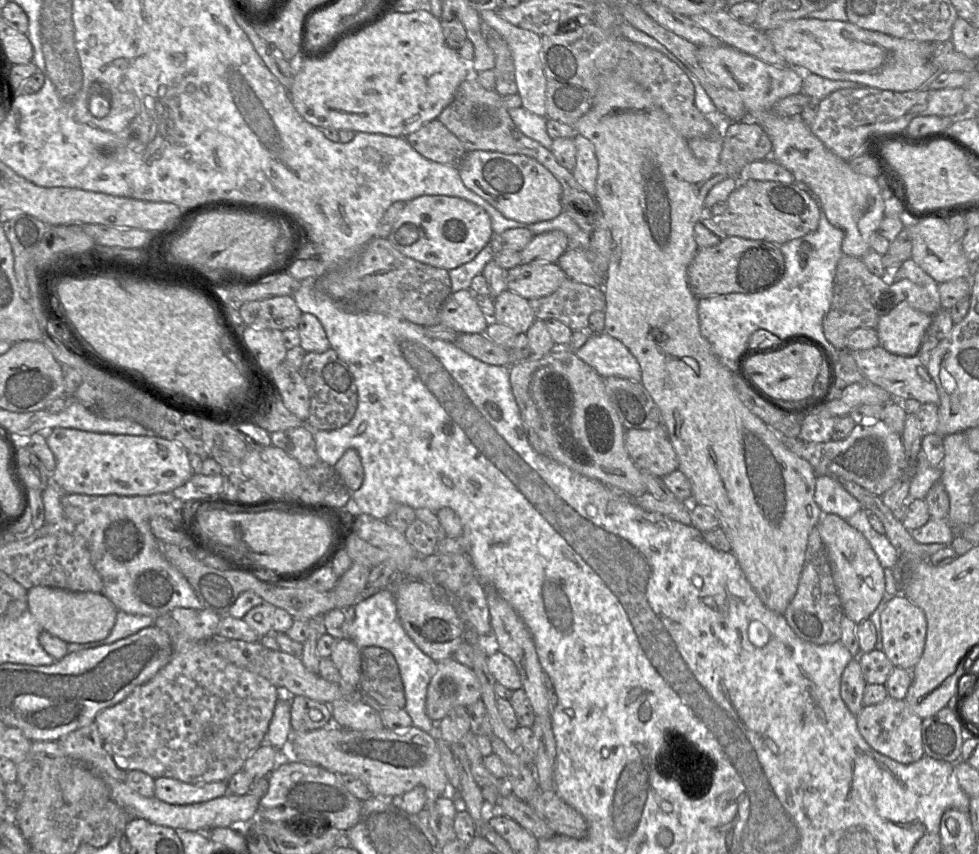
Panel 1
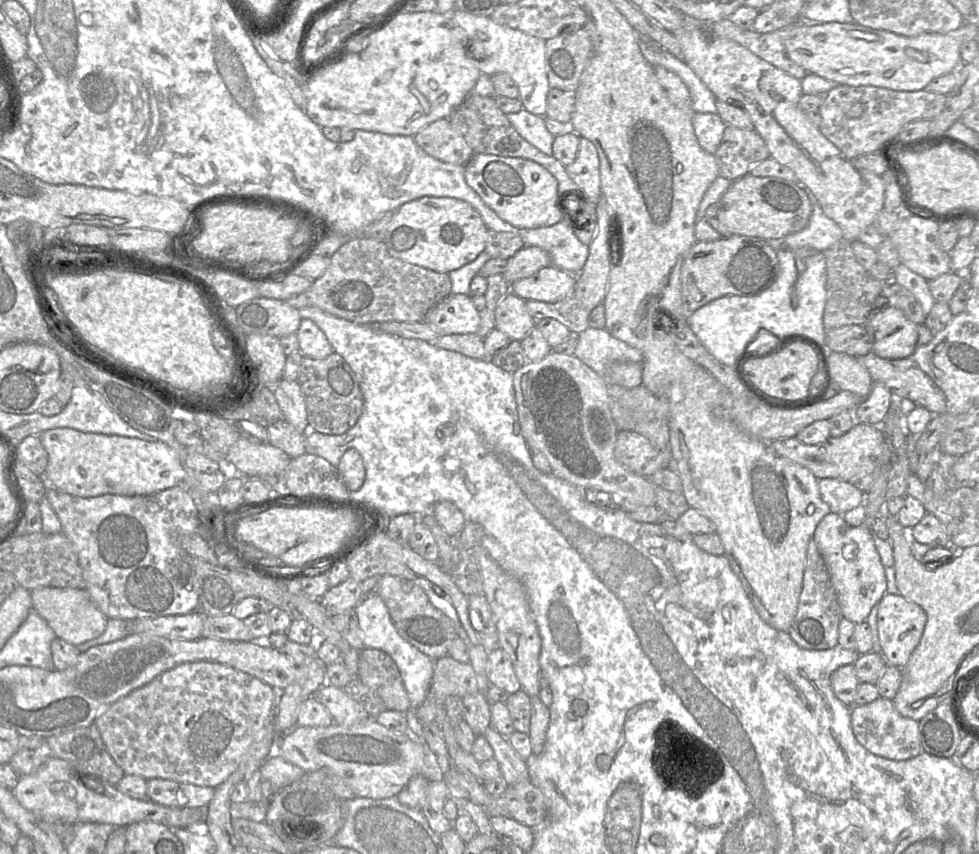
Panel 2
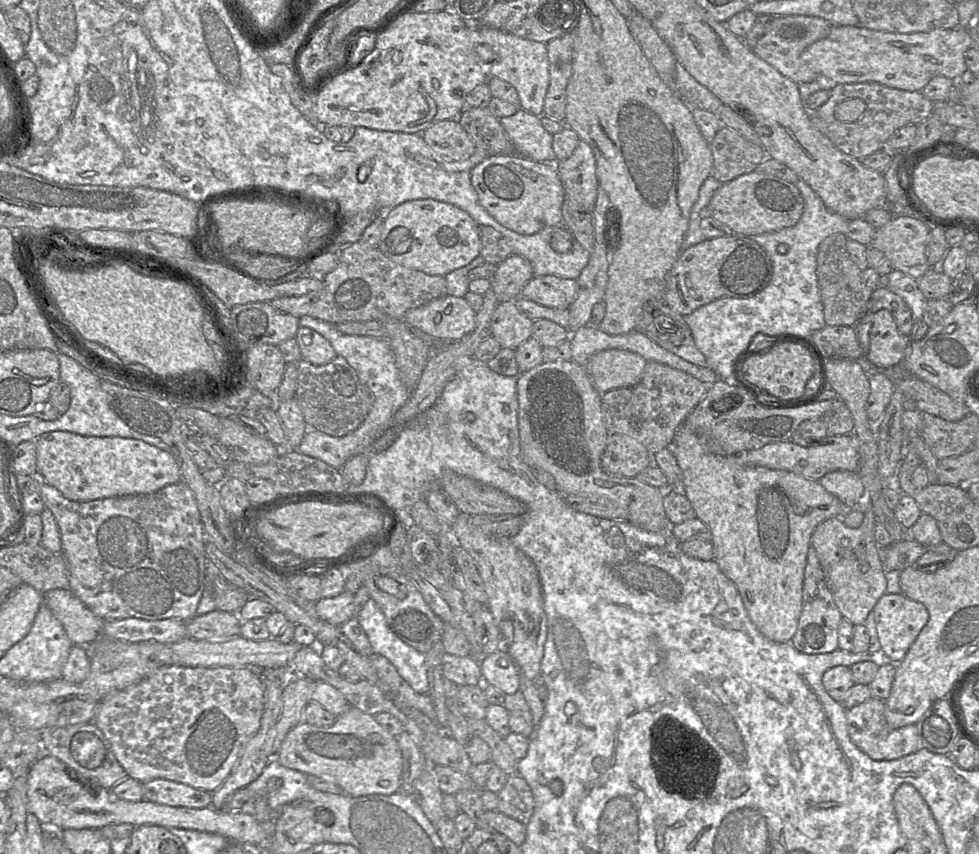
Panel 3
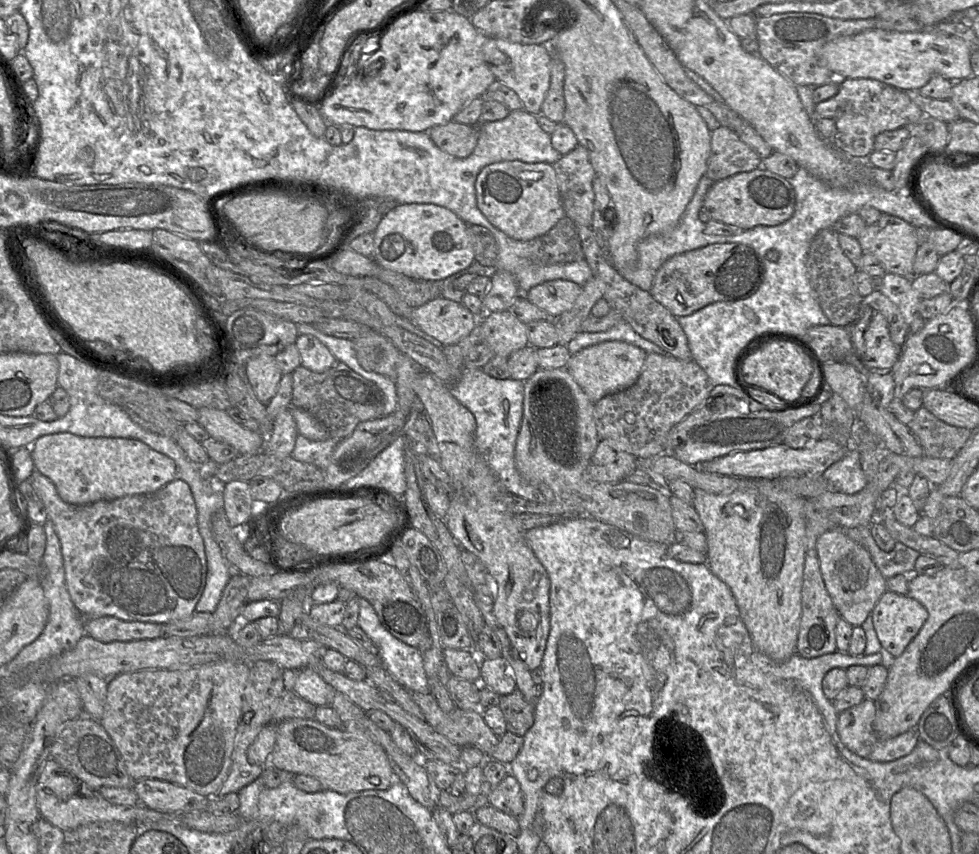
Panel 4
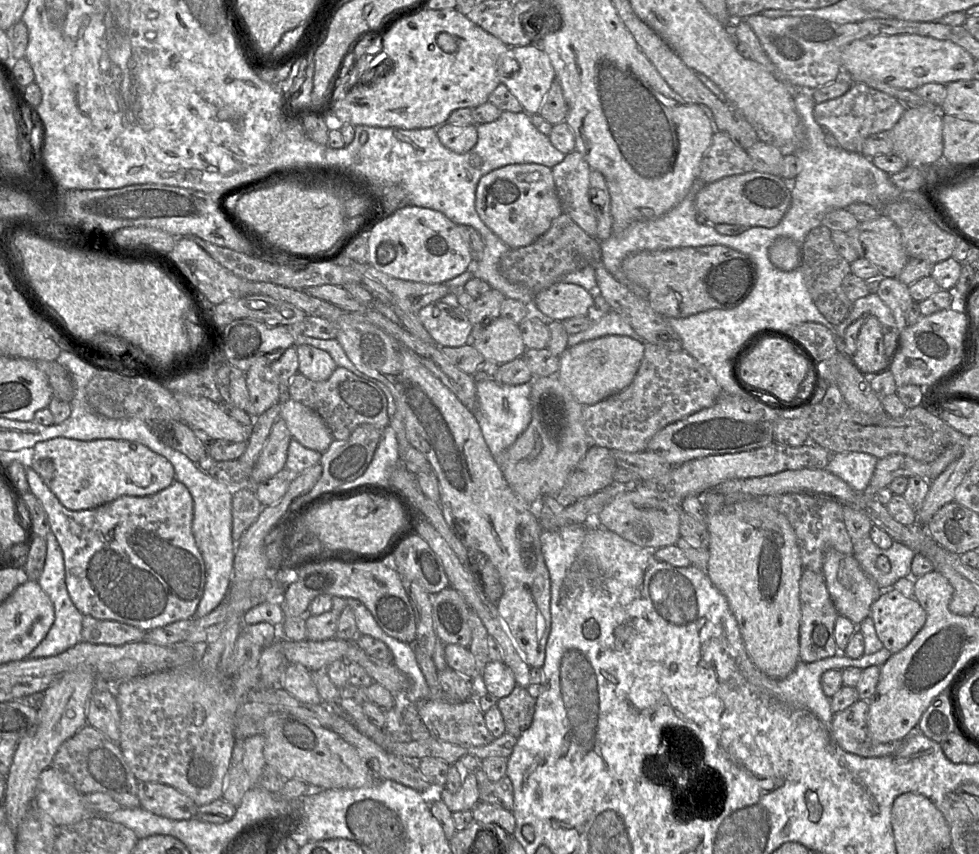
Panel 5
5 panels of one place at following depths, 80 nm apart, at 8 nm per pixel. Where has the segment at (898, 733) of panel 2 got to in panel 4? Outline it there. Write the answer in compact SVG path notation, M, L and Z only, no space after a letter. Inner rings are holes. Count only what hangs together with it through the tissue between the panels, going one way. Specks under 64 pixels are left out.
M864 699L858 705L844 710L838 714L836 730L840 741L853 753L877 762L887 762L908 755L917 745L919 736L916 729L911 729L900 735L890 738L882 738L873 728L876 715L876 701Z

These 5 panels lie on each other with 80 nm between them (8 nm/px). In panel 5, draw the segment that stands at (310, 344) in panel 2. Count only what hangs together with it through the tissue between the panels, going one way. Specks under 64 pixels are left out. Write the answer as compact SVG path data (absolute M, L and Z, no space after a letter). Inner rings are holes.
M309 344L296 347L299 372L312 381L327 380L337 368L335 361L325 350Z

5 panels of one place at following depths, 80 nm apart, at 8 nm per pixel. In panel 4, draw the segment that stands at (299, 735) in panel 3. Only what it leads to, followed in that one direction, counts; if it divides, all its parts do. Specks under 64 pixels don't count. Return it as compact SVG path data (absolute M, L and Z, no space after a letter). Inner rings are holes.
M337 691L331 707L341 719L342 727L339 729L327 727L315 719L305 718L291 718L278 723L276 741L269 765L293 774L312 776L322 784L323 789L340 794L366 790L387 790L395 782L396 777L383 748L374 743L362 727L362 717L366 712Z

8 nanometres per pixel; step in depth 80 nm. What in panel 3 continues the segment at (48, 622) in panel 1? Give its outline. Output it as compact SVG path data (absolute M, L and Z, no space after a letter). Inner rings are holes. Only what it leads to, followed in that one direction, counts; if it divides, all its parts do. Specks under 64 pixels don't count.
M70 589L42 593L43 603L61 622L73 645L83 645L101 636L104 620L94 614Z

